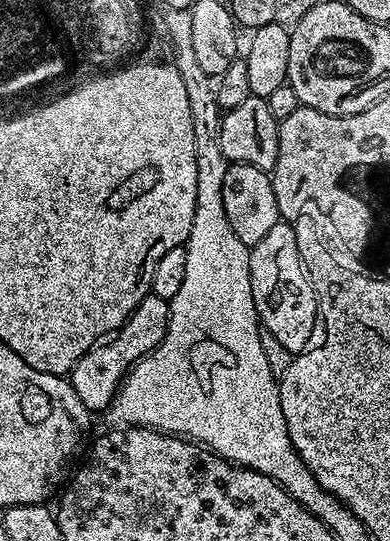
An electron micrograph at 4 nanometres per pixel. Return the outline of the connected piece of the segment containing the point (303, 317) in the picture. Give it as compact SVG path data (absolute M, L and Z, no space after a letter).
M279 222L272 226L272 230L250 248L250 277L261 327L268 336L270 331L271 338L280 347L287 348L290 354L297 353L307 343L306 327L310 319L318 316L318 300L306 279L306 267L302 265L300 250L296 246L293 223Z

